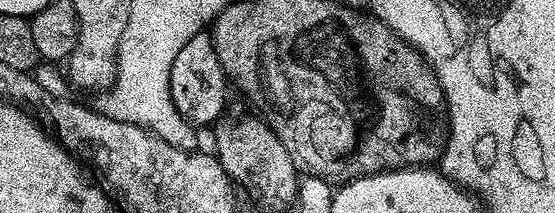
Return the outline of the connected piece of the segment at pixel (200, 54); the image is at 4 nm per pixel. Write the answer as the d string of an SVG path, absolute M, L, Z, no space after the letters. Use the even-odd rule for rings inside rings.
M207 30L189 38L189 42L185 42L184 48L173 61L173 70L169 74L173 106L189 124L211 126L224 115L223 107L227 104L229 81L227 75L219 69L221 69L221 58L217 58L217 50L211 41L211 33ZM199 68L213 68L215 72L199 72Z

